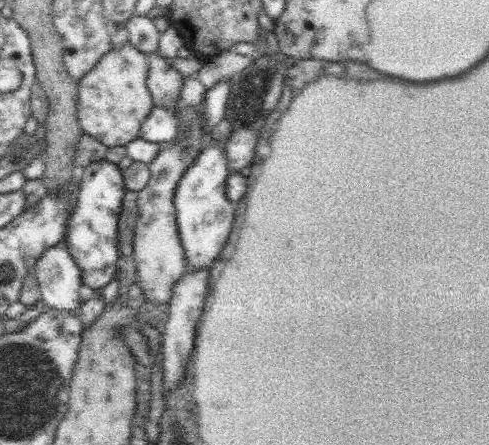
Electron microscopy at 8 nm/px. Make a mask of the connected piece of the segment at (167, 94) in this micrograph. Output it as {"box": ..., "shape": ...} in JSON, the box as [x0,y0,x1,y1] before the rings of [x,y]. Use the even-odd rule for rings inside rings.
{"box":[146,52,184,109],"shape":[[[149,52],[146,53],[149,57],[149,71],[146,79],[149,91],[151,92],[152,101],[155,107],[166,107],[166,109],[172,109],[176,105],[177,98],[181,94],[181,88],[183,88],[184,77],[181,72],[177,71],[177,68],[173,67],[172,61],[163,57],[161,54]]]}

